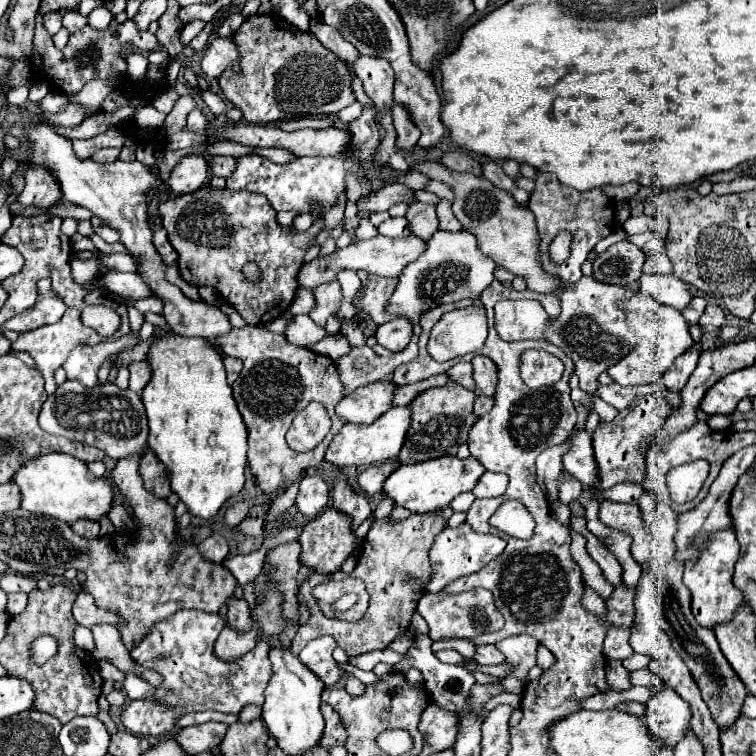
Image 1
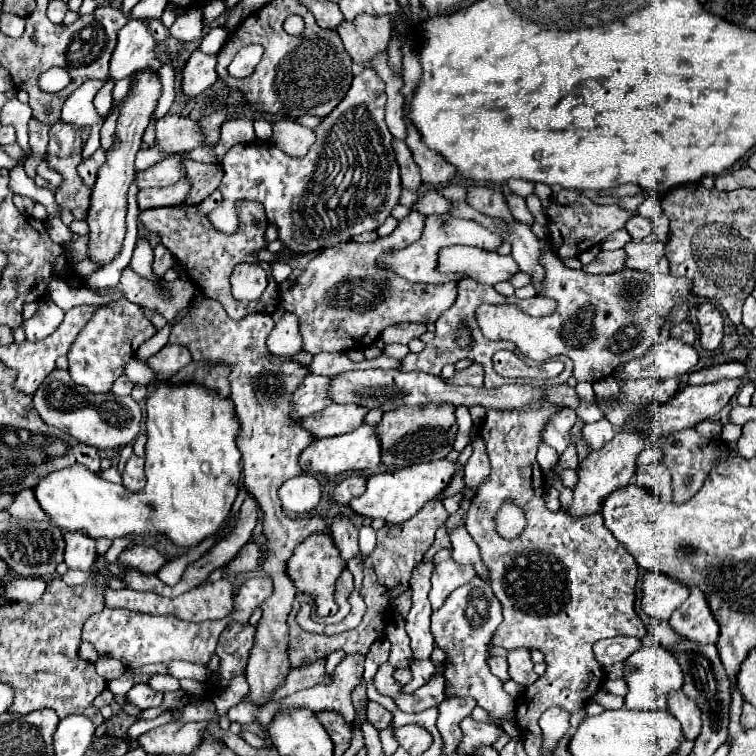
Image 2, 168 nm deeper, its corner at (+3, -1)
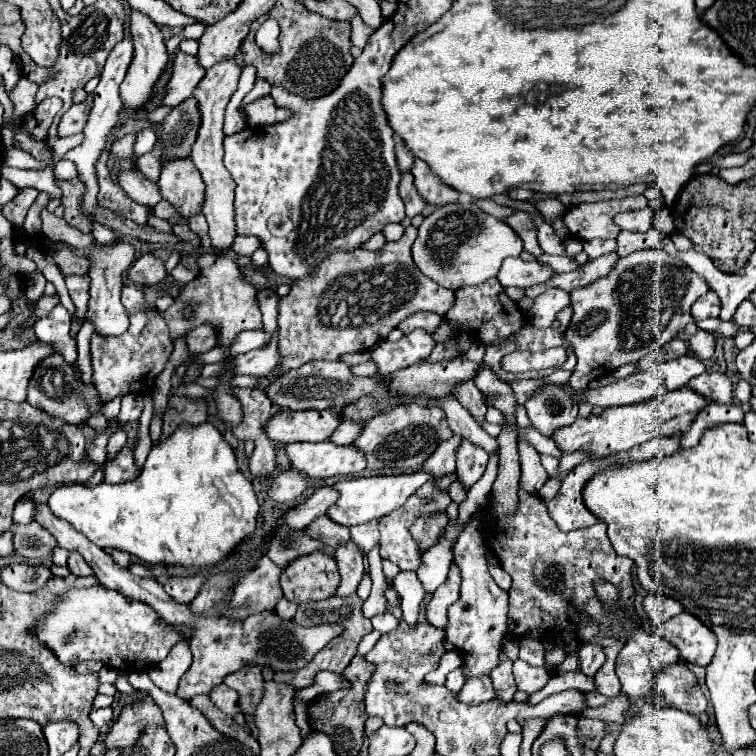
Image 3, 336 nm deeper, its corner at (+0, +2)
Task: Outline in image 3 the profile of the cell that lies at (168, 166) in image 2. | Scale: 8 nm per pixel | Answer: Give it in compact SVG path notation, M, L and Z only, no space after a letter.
M190 159L166 163L160 173L158 187L164 201L172 203L180 217L194 217L202 211L206 187Z

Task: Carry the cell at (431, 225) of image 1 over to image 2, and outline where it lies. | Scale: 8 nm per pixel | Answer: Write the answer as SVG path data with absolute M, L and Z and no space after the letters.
M409 212L399 226L383 238L377 238L375 242L369 244L357 244L357 242L343 242L341 246L329 246L321 250L305 268L305 272L297 278L297 286L293 290L287 290L281 294L283 298L283 308L287 312L293 312L299 316L299 332L303 336L303 346L311 354L319 352L345 352L345 350L365 350L371 346L381 330L393 324L401 322L435 322L443 310L447 310L453 300L457 298L457 284L455 282L445 282L445 284L413 284L405 282L403 278L377 268L375 260L377 256L387 250L387 248L405 248L417 238L421 238L425 228L425 216L419 212Z

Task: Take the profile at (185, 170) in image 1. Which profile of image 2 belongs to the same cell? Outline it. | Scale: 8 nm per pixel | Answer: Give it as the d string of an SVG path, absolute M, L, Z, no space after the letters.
M181 178L181 182L175 182L173 186L167 188L149 188L141 190L137 194L139 206L149 206L149 208L159 208L159 206L177 206L181 204L189 194L189 178Z

